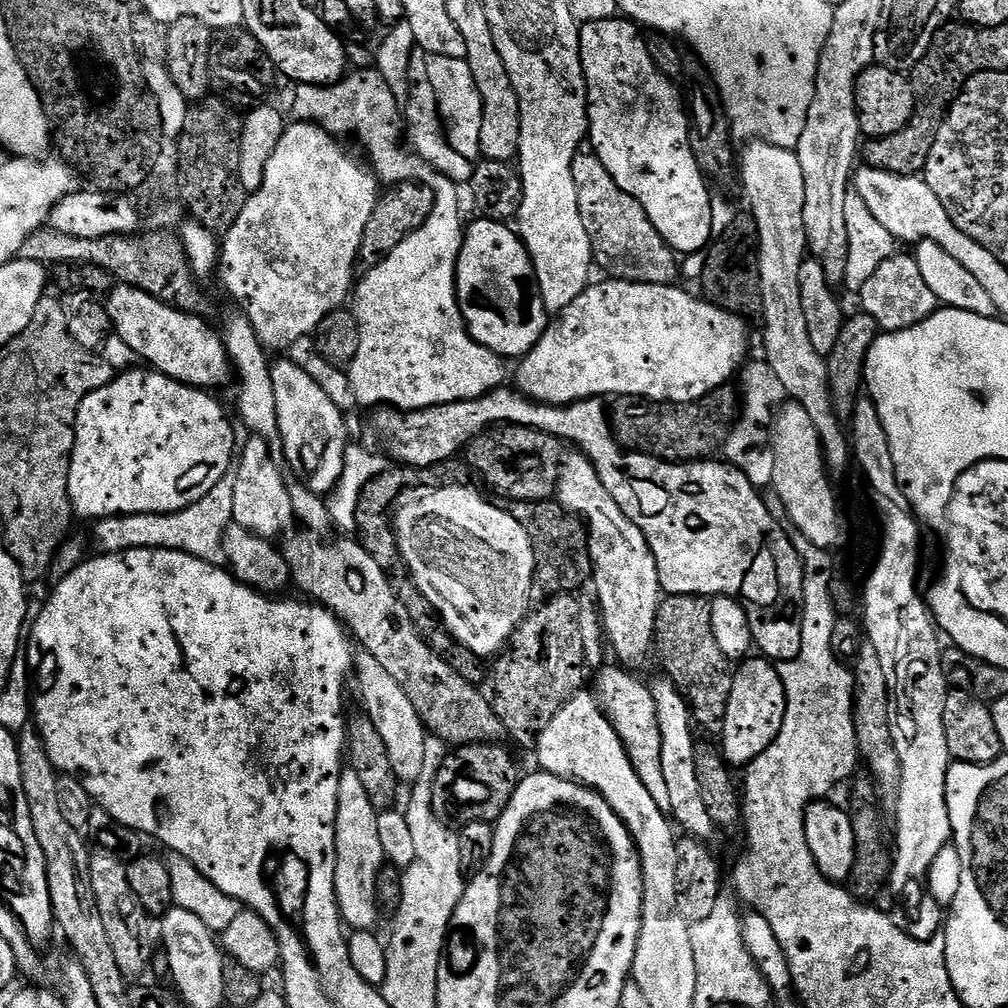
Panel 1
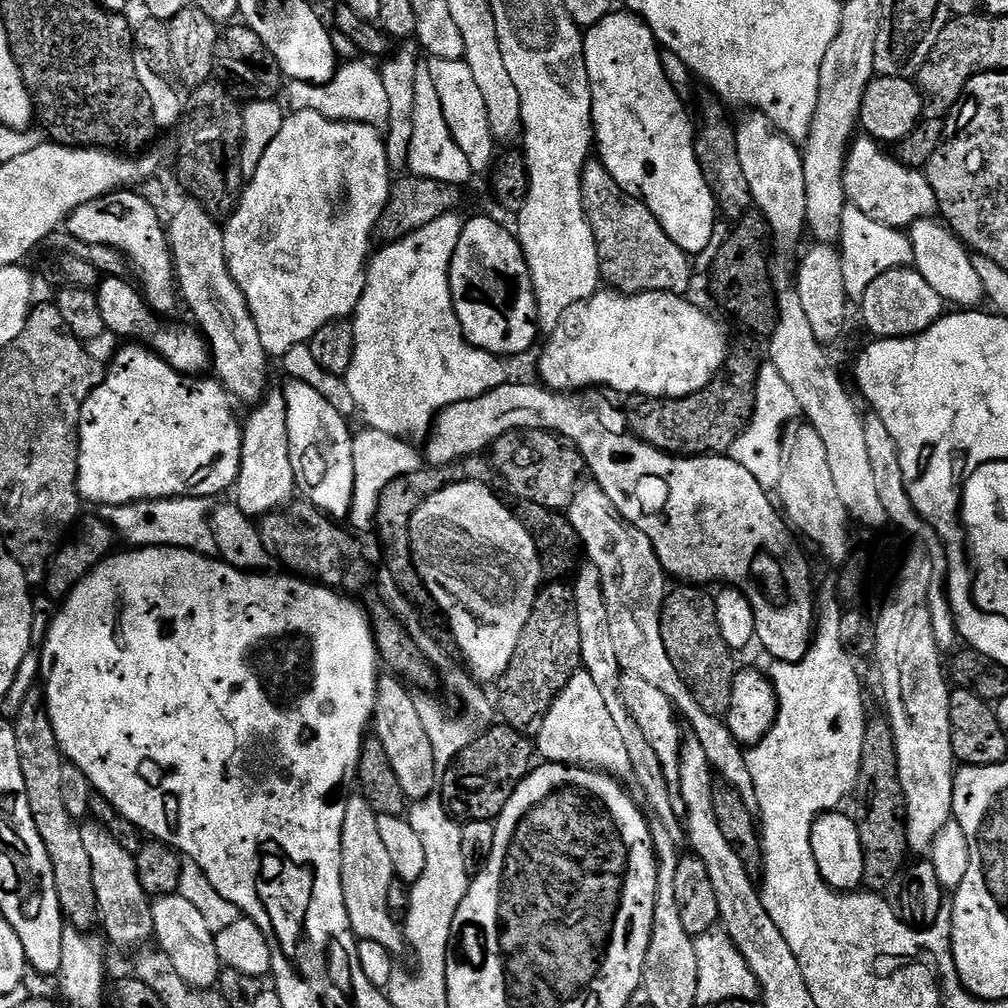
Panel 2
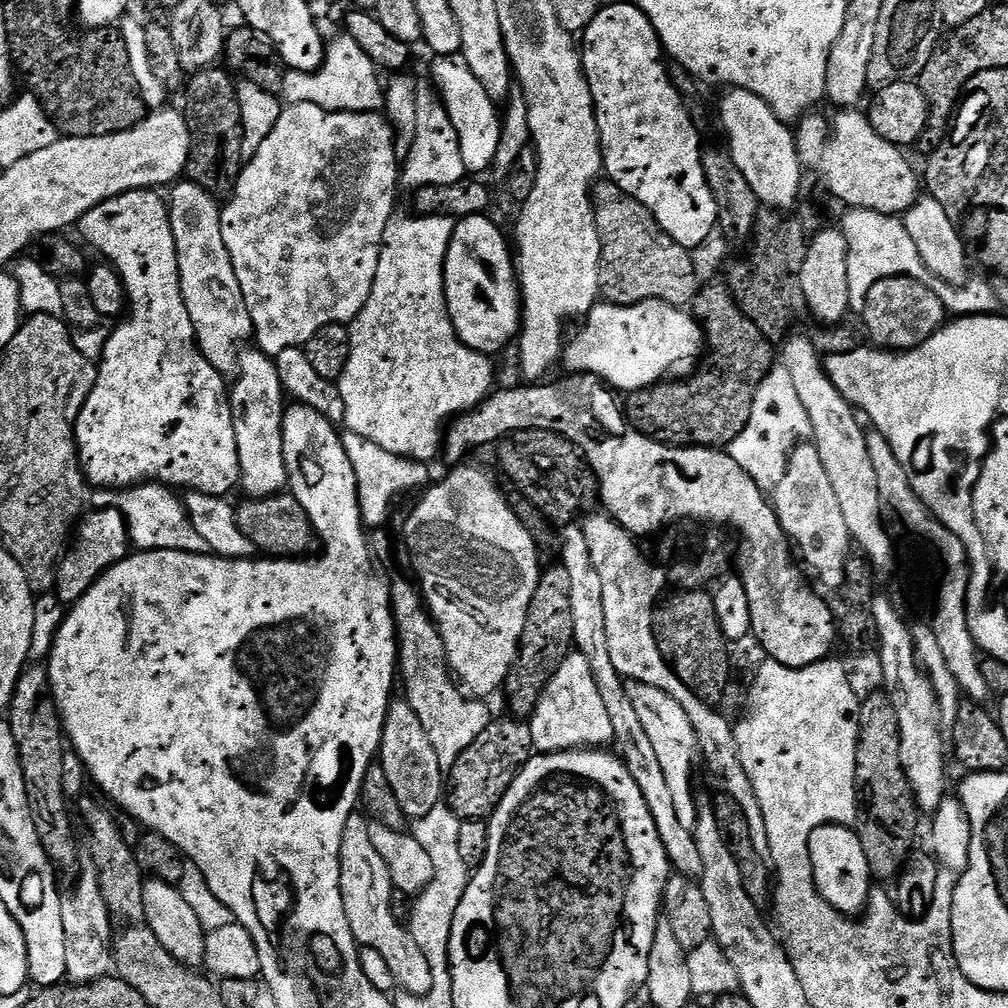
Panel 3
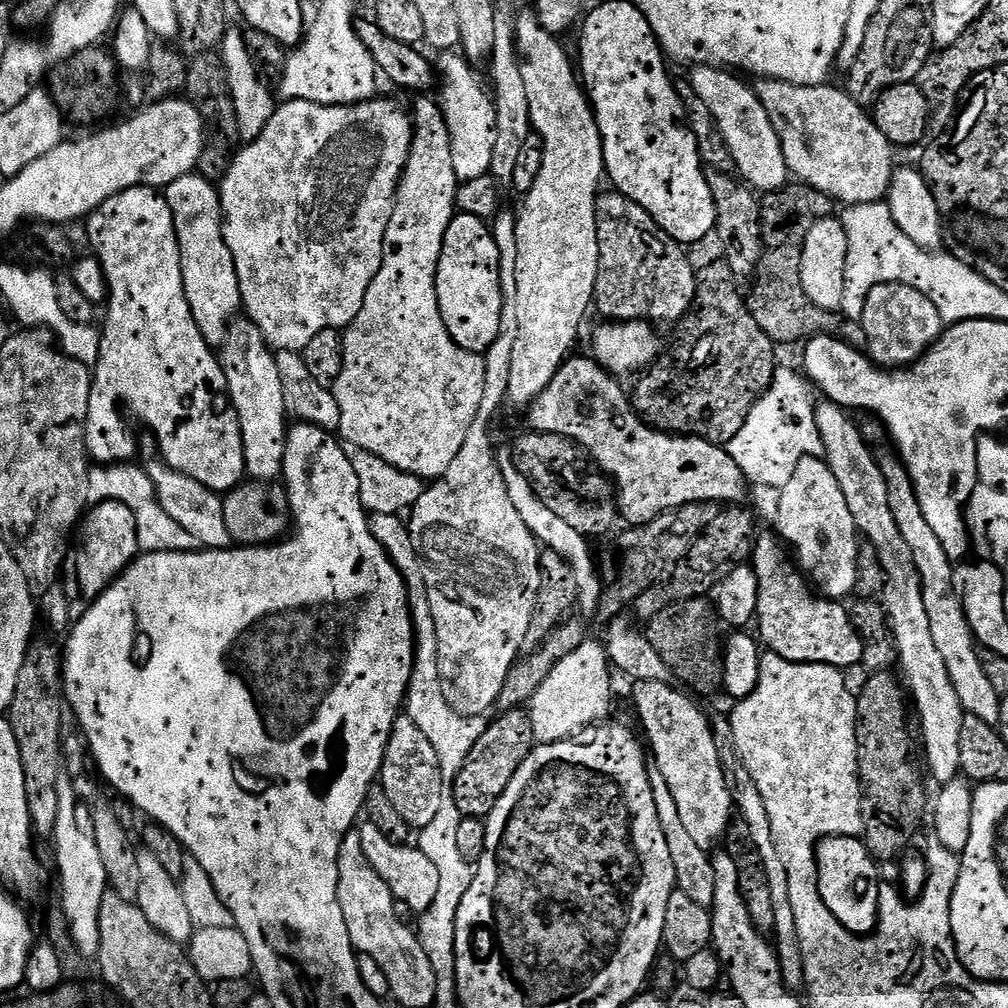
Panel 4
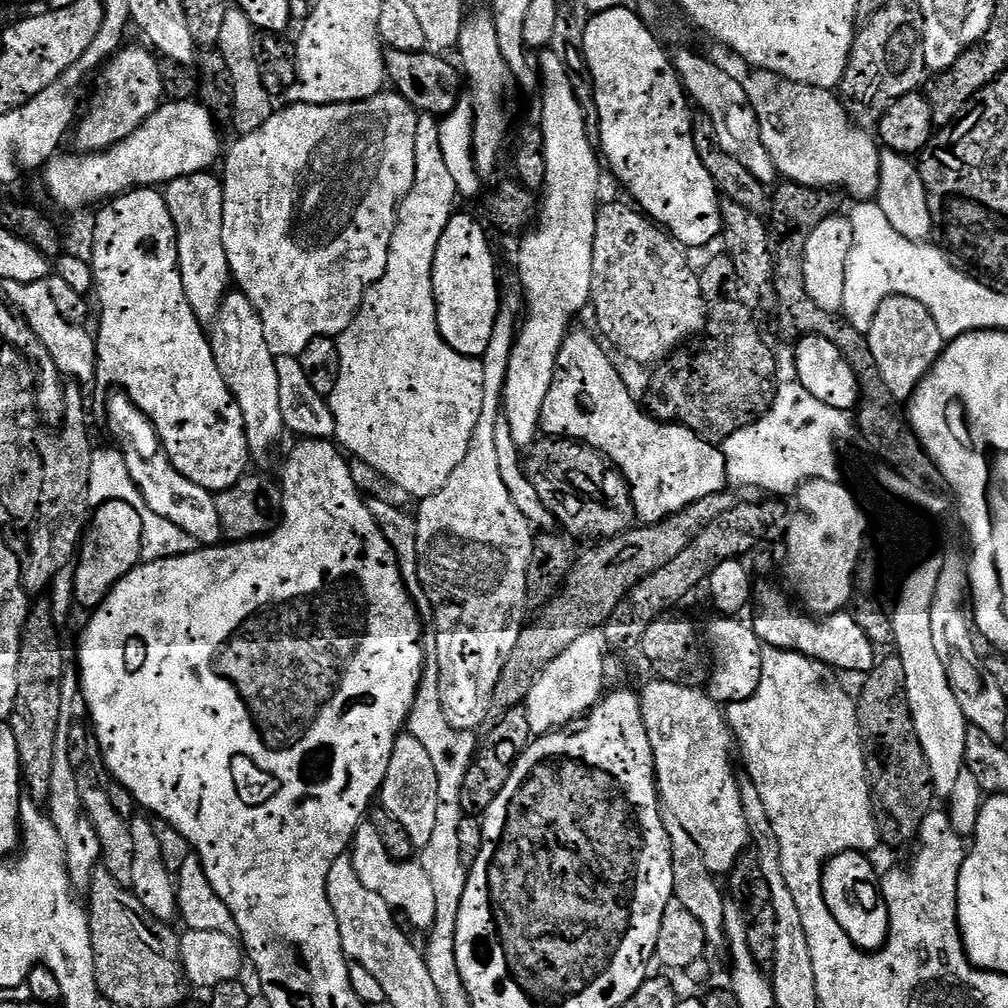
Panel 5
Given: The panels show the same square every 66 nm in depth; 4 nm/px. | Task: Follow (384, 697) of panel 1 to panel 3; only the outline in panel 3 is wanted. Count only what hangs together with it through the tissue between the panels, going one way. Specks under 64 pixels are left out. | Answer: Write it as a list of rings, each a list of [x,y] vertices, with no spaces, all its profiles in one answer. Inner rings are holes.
[[[404,698],[393,699],[388,705],[378,763],[386,770],[390,790],[394,790],[394,798],[398,798],[398,806],[402,806],[405,817],[419,818],[430,814],[430,810],[442,801],[446,792],[446,772],[439,766],[429,735]]]

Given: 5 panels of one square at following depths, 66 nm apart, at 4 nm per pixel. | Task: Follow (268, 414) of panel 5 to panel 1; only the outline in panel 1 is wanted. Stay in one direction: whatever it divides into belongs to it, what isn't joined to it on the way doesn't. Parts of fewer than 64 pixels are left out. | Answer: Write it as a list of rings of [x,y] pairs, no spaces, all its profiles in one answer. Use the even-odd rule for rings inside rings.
[[[252,438],[245,448],[243,446],[239,449],[238,463],[234,468],[234,514],[232,515],[232,520],[238,526],[271,542],[283,537],[294,524],[288,484],[280,473],[279,466],[272,460],[275,460],[274,453],[268,449],[265,440]]]

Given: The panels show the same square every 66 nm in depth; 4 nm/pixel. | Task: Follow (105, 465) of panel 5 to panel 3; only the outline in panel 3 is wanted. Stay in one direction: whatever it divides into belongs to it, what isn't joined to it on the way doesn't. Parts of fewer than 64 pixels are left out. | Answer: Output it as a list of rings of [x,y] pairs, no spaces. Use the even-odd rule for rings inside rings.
[[[145,482],[129,487],[127,490],[97,489],[93,493],[93,496],[92,493],[90,496],[92,508],[117,508],[124,515],[124,520],[128,524],[128,539],[139,551],[153,552],[161,548],[162,550],[178,550],[179,552],[208,552],[202,534],[198,534],[198,530],[194,530],[194,526],[188,520],[188,514],[184,511],[181,497],[171,487],[159,482]]]

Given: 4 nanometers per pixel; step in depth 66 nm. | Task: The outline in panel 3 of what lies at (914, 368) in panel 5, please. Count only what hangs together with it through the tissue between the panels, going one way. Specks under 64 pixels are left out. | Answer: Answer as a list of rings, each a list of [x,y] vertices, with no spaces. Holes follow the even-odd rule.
[[[891,276],[870,286],[862,319],[864,328],[872,339],[869,341],[875,347],[898,353],[917,348],[922,342],[926,342],[926,338],[935,334],[945,323],[946,309],[938,294],[934,294],[934,290],[925,281],[911,280],[909,276]]]

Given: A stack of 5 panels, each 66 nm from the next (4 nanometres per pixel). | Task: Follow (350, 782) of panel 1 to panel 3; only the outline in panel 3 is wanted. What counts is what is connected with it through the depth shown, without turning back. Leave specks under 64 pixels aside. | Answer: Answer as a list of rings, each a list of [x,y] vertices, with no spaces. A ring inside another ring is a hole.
[[[353,814],[346,822],[346,830],[342,830],[342,846],[340,847],[340,889],[342,890],[342,906],[346,906],[346,918],[350,922],[350,930],[354,934],[357,945],[378,950],[386,966],[390,966],[390,974],[394,974],[396,988],[424,996],[430,990],[430,962],[426,962],[426,954],[418,950],[418,942],[414,942],[411,931],[394,918],[390,910],[390,898],[394,891],[390,870],[374,850],[374,842],[370,842],[369,821],[363,815]]]

